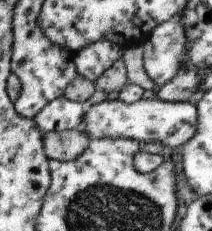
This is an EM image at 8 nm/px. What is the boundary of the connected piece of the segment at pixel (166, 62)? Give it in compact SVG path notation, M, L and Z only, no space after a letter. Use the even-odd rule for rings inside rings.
M179 16L156 26L143 44L143 66L156 89L164 86L180 72L180 62L184 62L188 36Z

